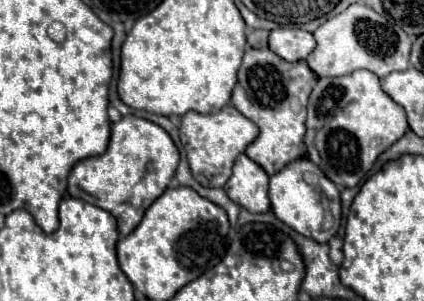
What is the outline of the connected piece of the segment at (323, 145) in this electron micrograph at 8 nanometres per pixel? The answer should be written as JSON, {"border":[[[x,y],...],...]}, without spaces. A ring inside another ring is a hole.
{"border":[[[359,69],[343,77],[323,77],[307,105],[307,157],[337,187],[355,187],[371,171],[379,153],[393,145],[407,129],[405,111],[383,89],[375,73]]]}

